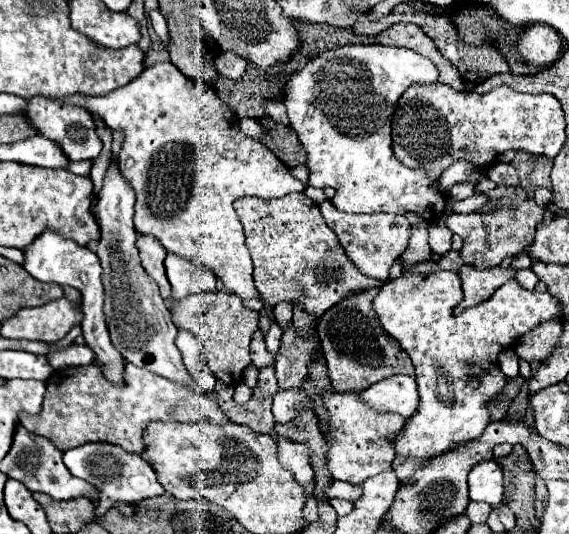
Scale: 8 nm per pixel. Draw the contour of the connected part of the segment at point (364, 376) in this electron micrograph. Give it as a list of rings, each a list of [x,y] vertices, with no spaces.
[[[381,285],[351,293],[329,311],[325,311],[325,315],[319,319],[319,337],[329,365],[329,379],[333,383],[333,389],[337,389],[339,393],[363,391],[365,387],[397,373],[415,377],[415,367],[409,355],[391,335],[385,333],[377,313],[373,311],[373,299],[379,291]]]

